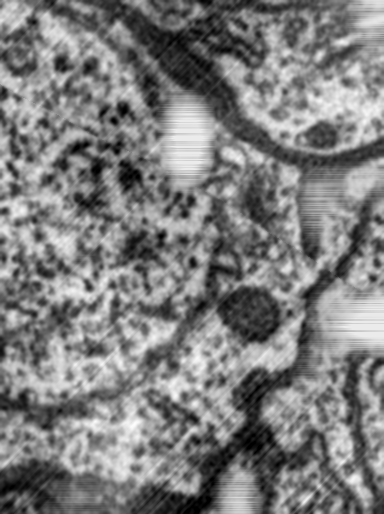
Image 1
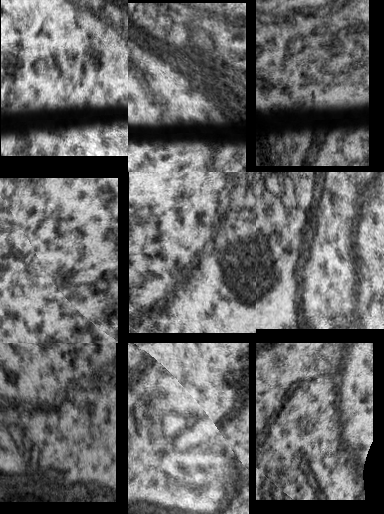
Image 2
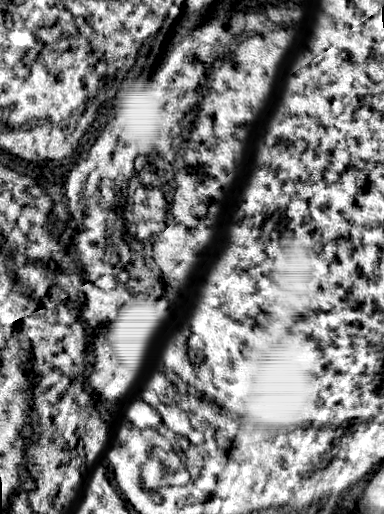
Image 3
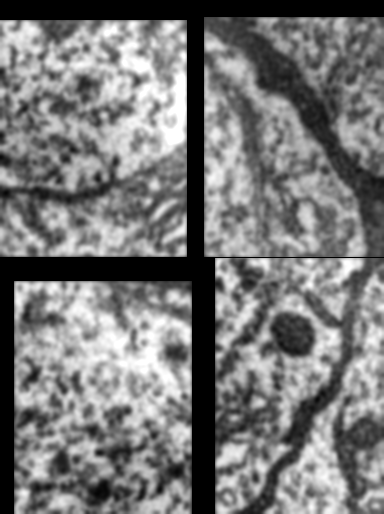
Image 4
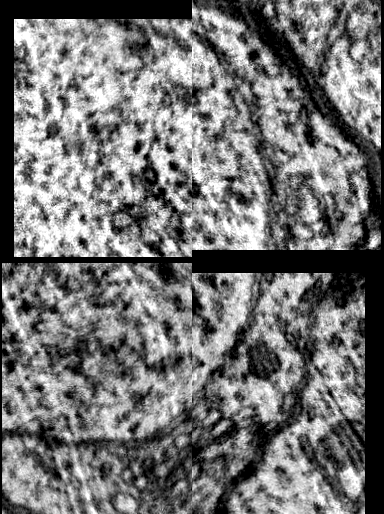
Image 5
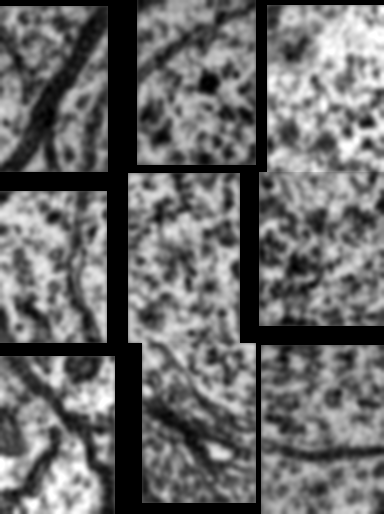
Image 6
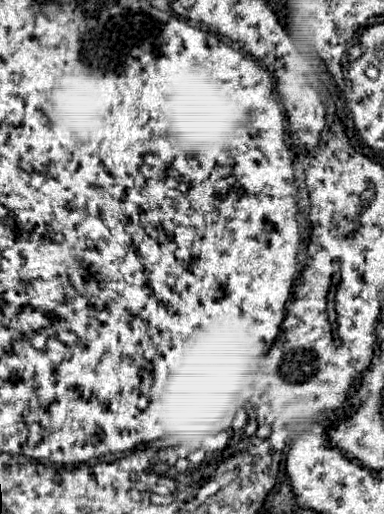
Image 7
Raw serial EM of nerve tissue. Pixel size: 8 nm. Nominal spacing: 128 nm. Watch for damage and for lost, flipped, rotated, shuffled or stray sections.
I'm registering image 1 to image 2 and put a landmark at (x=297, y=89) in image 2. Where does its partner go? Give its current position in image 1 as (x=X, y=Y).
(x=299, y=71)

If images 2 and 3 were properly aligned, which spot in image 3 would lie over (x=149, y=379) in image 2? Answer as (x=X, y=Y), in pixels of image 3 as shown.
(x=193, y=387)

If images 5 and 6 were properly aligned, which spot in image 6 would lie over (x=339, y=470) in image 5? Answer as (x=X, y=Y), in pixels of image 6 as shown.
(x=35, y=467)

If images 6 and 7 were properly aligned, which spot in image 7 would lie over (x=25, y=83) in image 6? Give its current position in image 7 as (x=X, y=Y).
(x=339, y=58)

